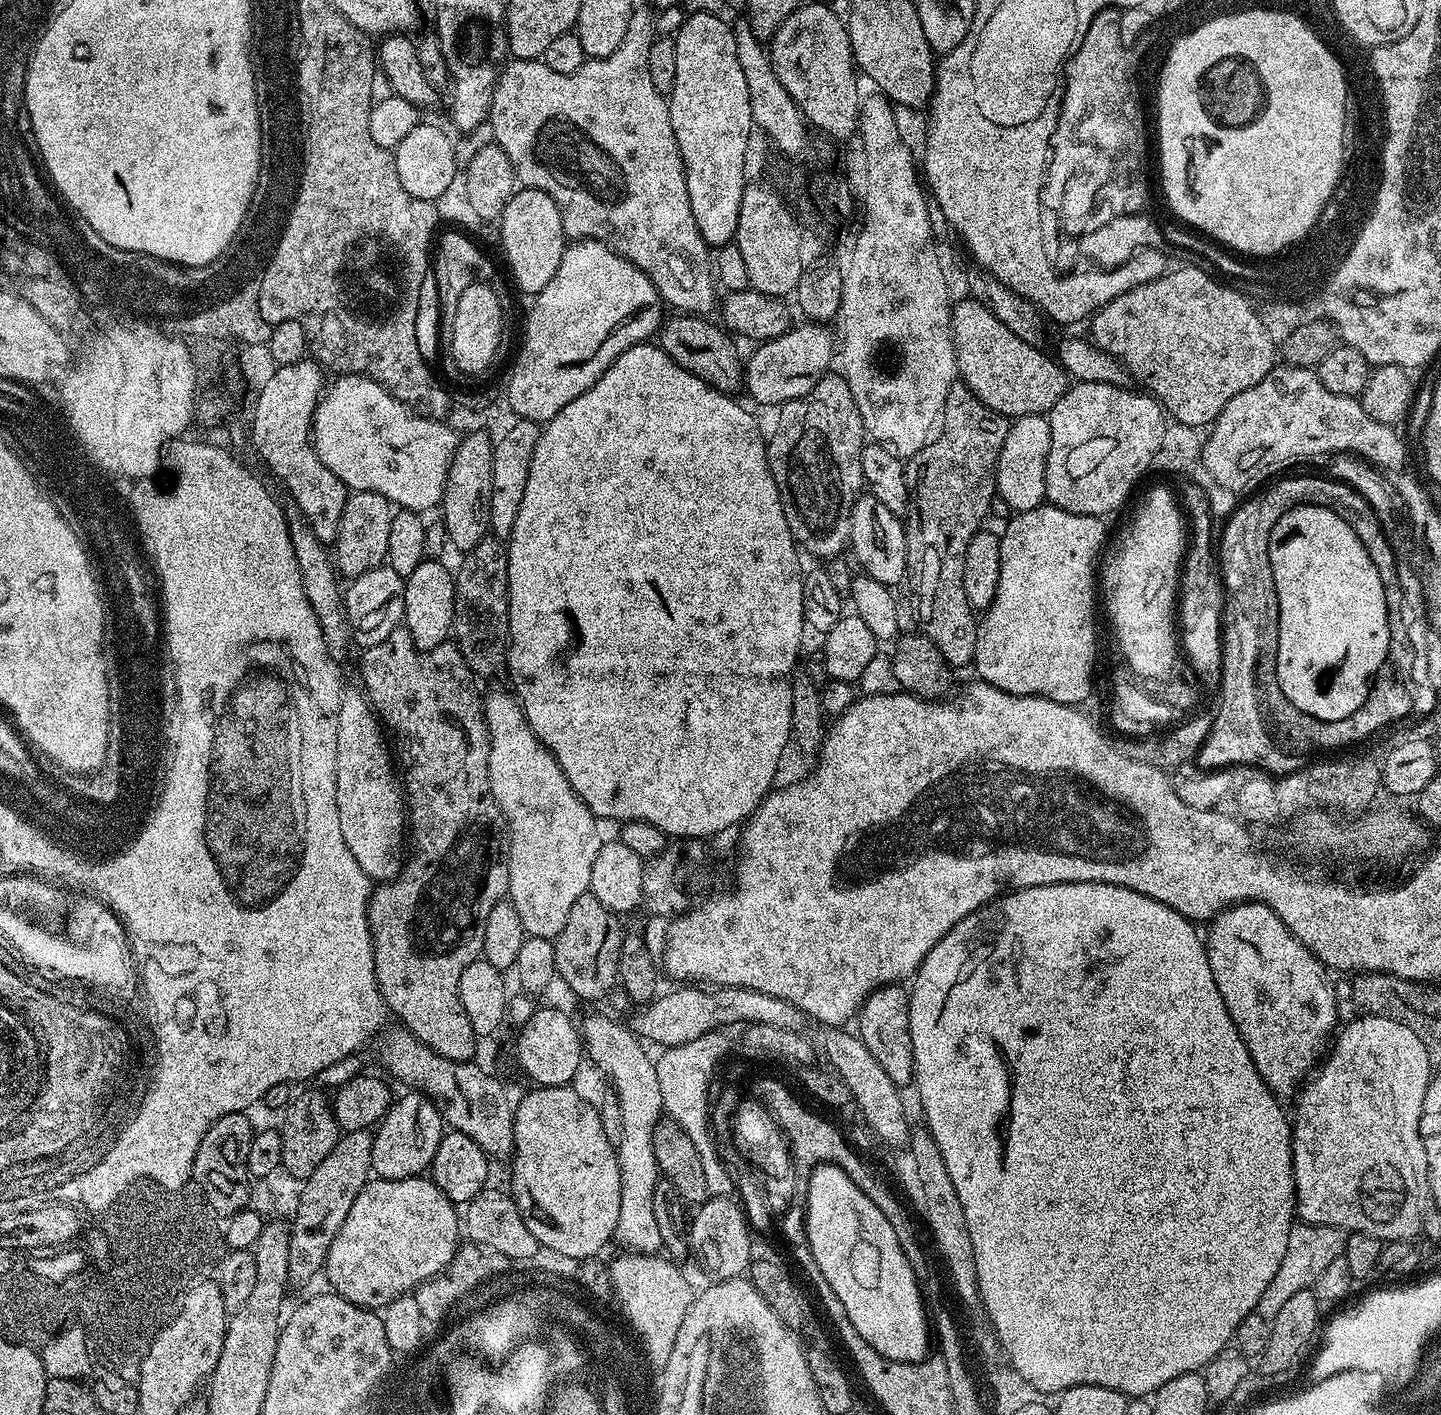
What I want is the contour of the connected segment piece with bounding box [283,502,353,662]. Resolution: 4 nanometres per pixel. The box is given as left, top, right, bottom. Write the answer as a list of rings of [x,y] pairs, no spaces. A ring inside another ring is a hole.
[[[288,502],[283,505],[284,518],[288,524],[288,533],[291,536],[291,545],[294,546],[294,554],[298,558],[300,573],[303,576],[304,589],[306,590],[307,600],[311,604],[311,608],[315,612],[315,616],[319,620],[319,625],[322,626],[322,632],[324,641],[326,642],[328,653],[331,654],[332,659],[337,662],[344,661],[350,646],[352,647],[352,628],[349,626],[348,613],[345,610],[344,597],[342,588],[339,588],[338,582],[340,582],[333,557],[331,553],[326,550],[327,545],[325,541],[318,539],[314,534],[314,530],[308,524],[308,520],[305,518],[298,505]]]

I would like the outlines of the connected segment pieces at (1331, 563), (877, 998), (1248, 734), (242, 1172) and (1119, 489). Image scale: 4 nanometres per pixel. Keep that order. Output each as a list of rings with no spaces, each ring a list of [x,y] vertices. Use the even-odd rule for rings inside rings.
[[[1299,504],[1290,509],[1273,526],[1268,539],[1268,567],[1274,578],[1274,586],[1278,594],[1278,610],[1280,624],[1278,626],[1278,654],[1277,654],[1277,682],[1282,694],[1299,710],[1307,715],[1322,720],[1350,718],[1354,710],[1366,700],[1369,685],[1372,683],[1378,666],[1388,656],[1390,646],[1390,626],[1388,625],[1388,611],[1386,610],[1386,594],[1382,590],[1382,578],[1378,578],[1378,570],[1374,570],[1374,562],[1370,562],[1370,554],[1366,554],[1366,546],[1350,530],[1350,526],[1334,510],[1326,510],[1320,504]]]
[[[904,986],[878,988],[865,998],[858,1013],[858,1037],[897,1086],[911,1085],[916,1079],[914,1046],[910,1042],[909,995],[909,989]]]
[[[1234,630],[1234,650],[1226,650],[1226,660],[1221,660],[1221,680],[1218,687],[1220,701],[1212,712],[1212,725],[1206,742],[1200,748],[1198,764],[1201,769],[1215,770],[1236,765],[1259,768],[1273,777],[1283,777],[1299,771],[1302,760],[1281,748],[1269,733],[1262,711],[1259,693],[1252,696],[1255,680],[1248,680],[1248,664],[1244,664],[1244,648],[1240,648],[1240,636]],[[1240,676],[1240,684],[1236,684]]]
[[[247,1111],[218,1117],[206,1132],[207,1139],[200,1147],[200,1156],[195,1156],[194,1167],[203,1187],[211,1193],[211,1199],[224,1213],[232,1215],[249,1207],[248,1195],[252,1192],[253,1181],[248,1175],[248,1155],[254,1135],[252,1120]]]
[[[1076,382],[1065,390],[1062,398],[1058,398],[1058,402],[1054,402],[1051,412],[1047,413],[1052,437],[1050,438],[1050,454],[1046,458],[1046,500],[1051,507],[1061,508],[1079,516],[1108,518],[1111,512],[1118,511],[1127,502],[1128,495],[1132,492],[1132,487],[1143,478],[1144,471],[1148,467],[1150,469],[1153,467],[1158,450],[1162,446],[1162,438],[1164,437],[1164,429],[1166,427],[1166,419],[1164,420],[1166,412],[1155,396],[1145,394],[1143,391],[1140,391],[1141,393],[1132,391],[1131,387],[1119,388],[1118,386],[1110,386],[1102,382]]]

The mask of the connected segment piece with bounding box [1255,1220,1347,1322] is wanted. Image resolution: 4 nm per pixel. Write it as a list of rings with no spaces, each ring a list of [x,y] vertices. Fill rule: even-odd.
[[[1295,1221],[1286,1236],[1286,1253],[1282,1256],[1282,1261],[1274,1278],[1270,1280],[1266,1290],[1260,1292],[1256,1313],[1260,1318],[1273,1320],[1278,1316],[1278,1311],[1282,1310],[1282,1305],[1291,1295],[1300,1293],[1301,1290],[1309,1288],[1315,1282],[1318,1274],[1326,1270],[1326,1266],[1343,1255],[1345,1248],[1345,1238],[1347,1233],[1338,1227],[1322,1226],[1321,1224],[1310,1224],[1304,1221]]]

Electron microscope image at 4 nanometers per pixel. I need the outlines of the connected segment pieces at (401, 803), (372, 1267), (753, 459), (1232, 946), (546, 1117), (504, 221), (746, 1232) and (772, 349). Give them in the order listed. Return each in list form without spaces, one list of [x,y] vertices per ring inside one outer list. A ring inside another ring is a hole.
[[[356,683],[341,689],[338,716],[338,753],[336,767],[336,797],[338,798],[338,814],[341,823],[342,838],[347,849],[358,861],[358,866],[366,871],[374,882],[395,880],[404,865],[404,840],[406,844],[406,804],[404,792],[398,777],[394,772],[394,758],[390,756],[383,725],[376,715],[364,690]]]
[[[411,1176],[405,1180],[369,1179],[368,1185],[354,1198],[342,1230],[328,1251],[323,1271],[328,1272],[331,1291],[359,1308],[382,1310],[399,1296],[409,1295],[432,1277],[440,1275],[454,1258],[462,1243],[462,1220],[452,1203],[430,1178]]]
[[[645,342],[630,346],[611,366],[570,406],[562,406],[554,418],[541,427],[538,446],[534,446],[534,458],[530,462],[530,478],[526,478],[526,495],[522,498],[522,507],[518,510],[518,519],[514,522],[512,535],[507,537],[508,550],[508,601],[510,602],[510,622],[508,623],[508,663],[506,676],[512,679],[511,687],[518,697],[518,703],[524,710],[524,717],[534,730],[534,734],[550,750],[550,754],[558,762],[558,766],[566,774],[573,790],[580,795],[580,801],[589,808],[593,816],[615,822],[630,820],[645,820],[658,830],[664,832],[665,837],[672,836],[712,836],[715,832],[724,832],[727,828],[743,825],[748,817],[756,811],[758,805],[769,792],[773,791],[777,783],[776,771],[780,768],[780,759],[788,748],[788,742],[793,739],[791,700],[794,695],[792,689],[792,671],[797,671],[798,661],[801,659],[800,643],[804,640],[806,625],[804,622],[804,607],[802,606],[802,586],[804,572],[800,568],[798,545],[792,537],[790,526],[784,517],[784,504],[780,500],[780,491],[770,474],[768,465],[768,449],[766,436],[760,433],[756,420],[731,395],[711,388],[702,378],[682,370],[670,354],[666,354],[655,343]]]
[[[1234,904],[1212,917],[1207,928],[1206,947],[1214,982],[1218,982],[1218,994],[1222,994],[1222,1002],[1226,1002],[1234,1026],[1242,1042],[1246,1042],[1246,1050],[1250,1050],[1258,1074],[1273,1092],[1295,1093],[1305,1077],[1317,1067],[1322,1049],[1337,1027],[1336,992],[1328,981],[1329,973],[1319,958],[1294,938],[1282,918],[1265,904]]]
[[[536,1086],[521,1098],[520,1104],[515,1105],[514,1115],[512,1118],[512,1155],[510,1157],[510,1165],[512,1164],[512,1187],[510,1193],[515,1200],[518,1210],[521,1211],[522,1220],[526,1222],[526,1227],[534,1234],[538,1244],[548,1246],[553,1249],[560,1249],[561,1252],[571,1253],[571,1256],[579,1258],[579,1260],[587,1261],[589,1258],[595,1257],[595,1252],[600,1252],[608,1243],[613,1243],[616,1227],[618,1226],[618,1212],[621,1205],[621,1183],[619,1181],[619,1164],[616,1157],[616,1149],[612,1148],[606,1133],[602,1128],[602,1120],[599,1117],[600,1109],[595,1104],[583,1101],[582,1098],[575,1093],[572,1087],[565,1086],[563,1088],[545,1088]]]
[[[521,187],[510,198],[498,227],[500,244],[504,247],[504,256],[517,286],[529,294],[540,292],[542,286],[554,278],[554,270],[558,270],[558,262],[562,262],[566,247],[562,218],[554,198],[537,188]]]
[[[712,1196],[699,1205],[695,1212],[688,1226],[691,1253],[695,1253],[719,1279],[735,1279],[743,1275],[749,1269],[753,1255],[750,1242],[752,1234],[743,1207],[733,1197]]]
[[[804,322],[799,327],[793,327],[784,332],[776,339],[759,343],[750,360],[745,363],[745,387],[751,396],[762,404],[773,404],[779,406],[786,401],[801,397],[802,394],[809,393],[813,386],[827,373],[827,368],[831,358],[834,358],[834,336],[828,330],[829,327],[821,323]]]

